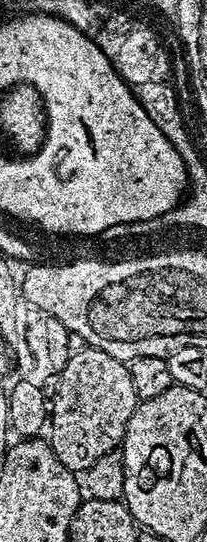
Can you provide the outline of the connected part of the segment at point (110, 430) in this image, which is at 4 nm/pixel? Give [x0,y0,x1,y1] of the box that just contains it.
[50,346,138,473]

